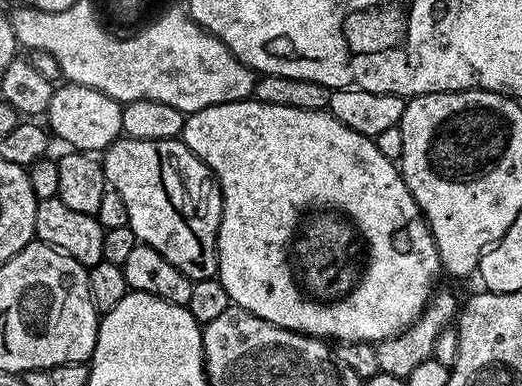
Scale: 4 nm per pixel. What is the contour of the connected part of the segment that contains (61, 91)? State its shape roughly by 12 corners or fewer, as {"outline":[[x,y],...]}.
{"outline":[[55,86],[44,123],[67,148],[102,153],[122,135],[122,104]]}

